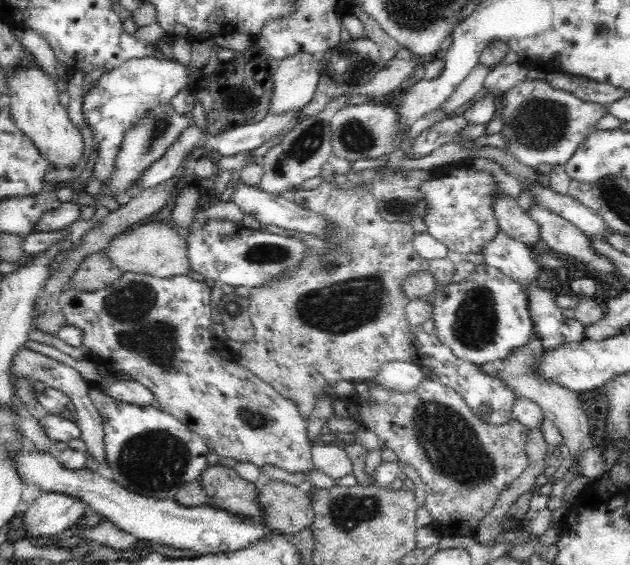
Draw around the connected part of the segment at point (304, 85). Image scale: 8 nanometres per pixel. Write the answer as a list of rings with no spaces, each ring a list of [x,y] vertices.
[[[309,53],[278,61],[267,114],[278,115],[303,108],[317,88],[319,66],[322,66],[321,58]]]

